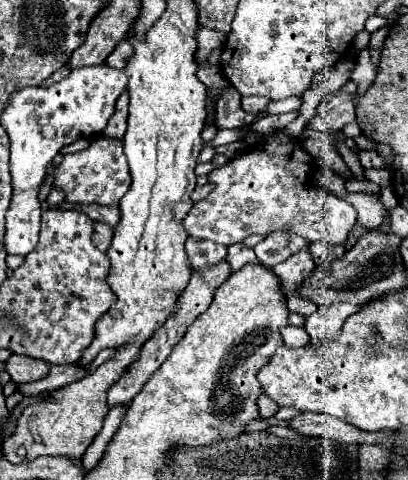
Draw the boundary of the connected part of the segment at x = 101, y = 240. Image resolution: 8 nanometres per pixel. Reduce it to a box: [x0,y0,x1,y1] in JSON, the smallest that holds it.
[91,221,113,253]

